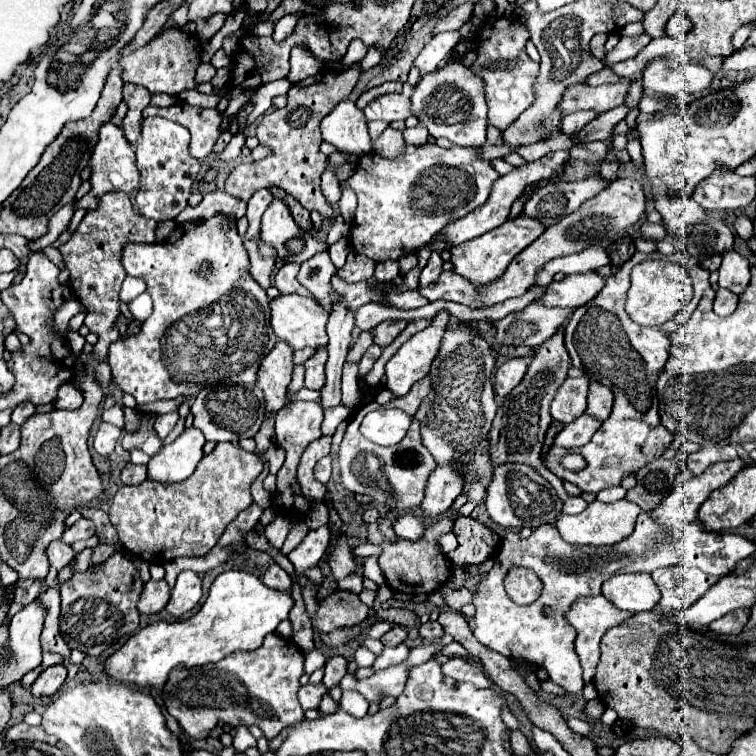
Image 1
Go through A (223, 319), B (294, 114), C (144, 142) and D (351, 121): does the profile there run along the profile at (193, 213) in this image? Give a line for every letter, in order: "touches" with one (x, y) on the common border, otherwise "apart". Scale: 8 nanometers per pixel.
A: touches (203, 220)
B: touches (234, 196)
C: touches (180, 212)
D: apart

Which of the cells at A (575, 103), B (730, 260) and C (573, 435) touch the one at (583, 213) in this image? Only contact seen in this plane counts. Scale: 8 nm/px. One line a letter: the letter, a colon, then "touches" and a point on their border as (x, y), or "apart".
A: apart
B: apart
C: apart

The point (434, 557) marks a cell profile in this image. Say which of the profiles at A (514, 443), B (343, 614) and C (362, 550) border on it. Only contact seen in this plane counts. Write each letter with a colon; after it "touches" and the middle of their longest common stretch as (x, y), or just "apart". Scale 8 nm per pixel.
A: apart
B: apart
C: touches (377, 546)

